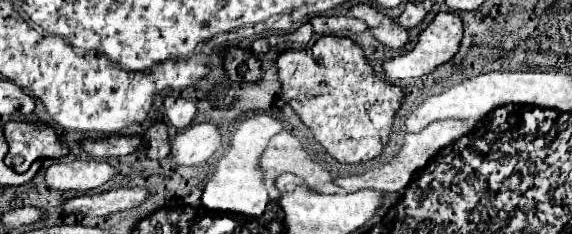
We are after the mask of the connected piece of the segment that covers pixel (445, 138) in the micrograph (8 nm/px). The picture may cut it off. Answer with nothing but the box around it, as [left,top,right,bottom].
[336,120,474,192]

